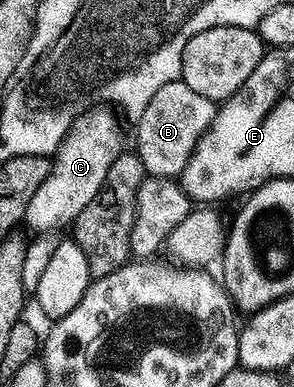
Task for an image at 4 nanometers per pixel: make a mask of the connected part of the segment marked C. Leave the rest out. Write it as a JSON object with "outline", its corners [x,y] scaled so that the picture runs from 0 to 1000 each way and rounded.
{"outline":[[[303,289],[248,328],[241,344],[218,357],[201,388],[184,401],[177,450],[143,470],[143,486],[116,496],[102,527],[88,527],[78,581],[112,594],[112,607],[163,610],[173,594],[241,587],[265,548],[333,506],[347,475],[361,465],[361,444],[374,444],[374,424],[415,393],[408,346],[395,326],[354,295]]]}

